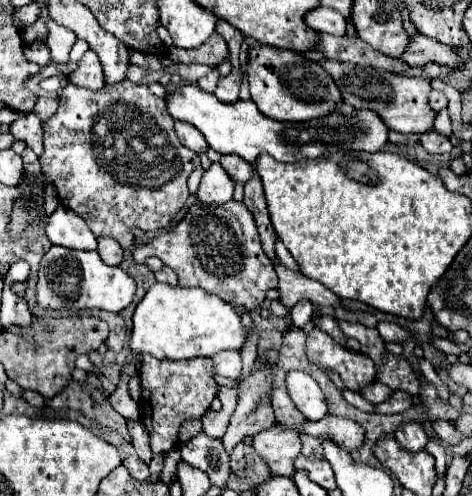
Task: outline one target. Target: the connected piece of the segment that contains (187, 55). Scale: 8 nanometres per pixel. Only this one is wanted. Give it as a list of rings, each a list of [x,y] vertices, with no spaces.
[[[212,34],[208,38],[208,42],[204,42],[204,46],[198,46],[196,50],[180,50],[170,46],[166,50],[166,56],[174,62],[182,62],[182,64],[208,64],[208,66],[218,66],[224,60],[230,60],[230,50],[226,40],[220,34]]]

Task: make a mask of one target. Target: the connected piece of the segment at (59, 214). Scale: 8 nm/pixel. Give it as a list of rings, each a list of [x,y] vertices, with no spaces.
[[[58,206],[58,210],[48,218],[46,236],[52,244],[74,248],[74,250],[96,250],[96,238],[86,226],[86,222],[72,214],[66,206]]]

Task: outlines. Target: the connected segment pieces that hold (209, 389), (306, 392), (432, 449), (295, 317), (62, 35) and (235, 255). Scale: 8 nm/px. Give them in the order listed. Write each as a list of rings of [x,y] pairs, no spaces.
[[[144,356],[140,368],[142,380],[142,424],[150,434],[150,446],[154,454],[166,454],[178,444],[178,426],[188,418],[202,418],[216,398],[220,384],[214,380],[214,366],[210,358],[192,358],[184,362],[160,362],[152,356]]]
[[[302,370],[288,372],[286,390],[288,390],[290,400],[304,414],[306,420],[322,420],[328,414],[324,394],[310,374]]]
[[[428,437],[426,450],[435,457],[435,467],[437,477],[441,477],[447,470],[446,467],[446,452],[440,440],[437,437]]]
[[[300,300],[294,304],[294,308],[290,310],[292,322],[296,328],[304,328],[310,320],[312,320],[312,302],[308,300]]]
[[[38,2],[40,6],[40,20],[46,22],[48,28],[48,48],[50,48],[50,56],[54,62],[58,64],[68,64],[70,62],[70,48],[76,40],[76,36],[70,34],[70,30],[64,30],[62,26],[58,26],[52,18],[48,18],[48,2]]]
[[[234,200],[220,206],[204,206],[202,202],[196,202],[176,228],[134,248],[132,256],[138,264],[150,256],[160,258],[176,272],[182,288],[198,286],[224,298],[224,302],[242,312],[258,308],[264,302],[266,292],[278,286],[276,270],[262,250],[252,212],[242,202]]]

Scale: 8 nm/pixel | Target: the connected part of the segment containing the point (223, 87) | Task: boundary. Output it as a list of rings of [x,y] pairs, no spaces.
[[[230,72],[226,78],[220,78],[214,96],[220,102],[226,102],[226,104],[238,102],[238,98],[240,98],[238,96],[240,94],[240,80],[242,80],[242,72]]]

